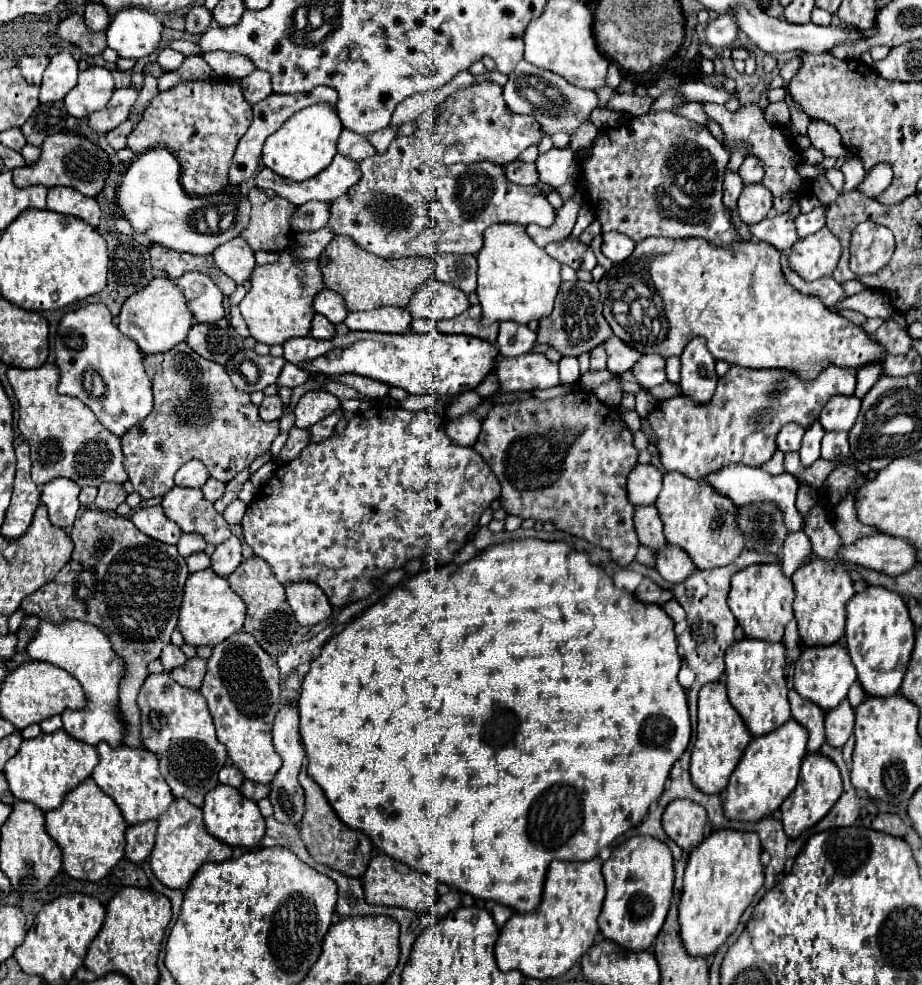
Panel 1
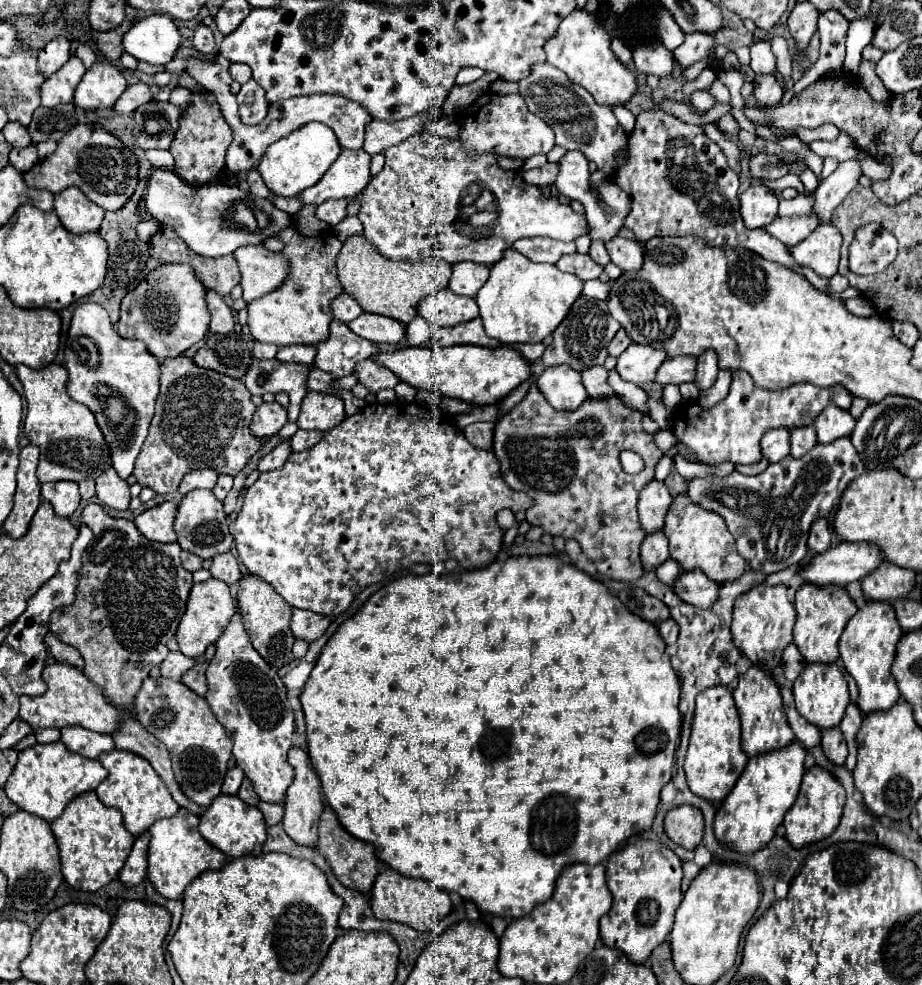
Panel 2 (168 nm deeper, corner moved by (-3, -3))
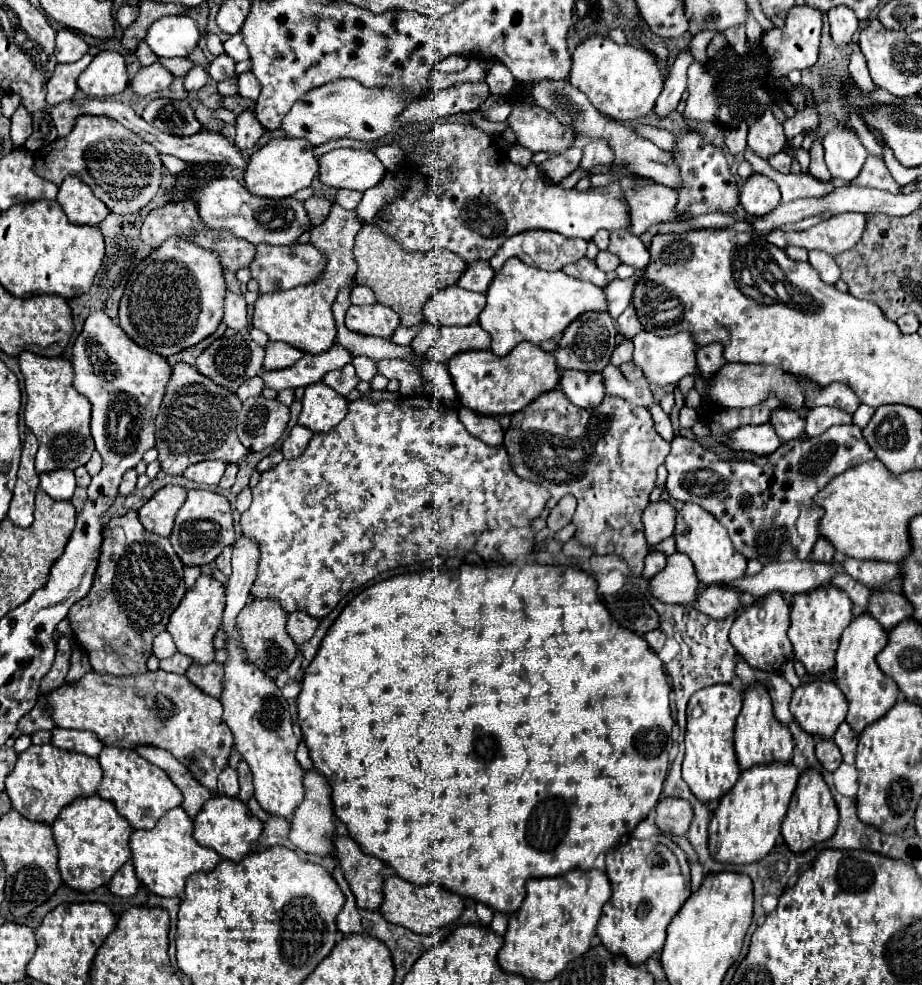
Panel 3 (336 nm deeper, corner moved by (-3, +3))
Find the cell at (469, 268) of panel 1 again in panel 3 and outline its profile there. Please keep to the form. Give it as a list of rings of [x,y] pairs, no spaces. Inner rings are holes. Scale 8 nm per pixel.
[[[472,261],[466,265],[462,277],[458,279],[458,285],[468,291],[486,293],[492,277],[494,277],[494,269],[490,267],[488,261]]]

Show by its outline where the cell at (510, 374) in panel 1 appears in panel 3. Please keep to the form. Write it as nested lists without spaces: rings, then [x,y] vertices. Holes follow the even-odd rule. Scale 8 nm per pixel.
[[[566,369],[560,373],[558,389],[568,397],[570,403],[582,409],[592,409],[604,399],[602,375]]]

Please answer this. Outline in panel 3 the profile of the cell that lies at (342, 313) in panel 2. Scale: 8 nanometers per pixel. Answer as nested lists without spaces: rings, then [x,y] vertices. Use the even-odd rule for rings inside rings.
[[[354,285],[352,291],[350,291],[350,301],[352,301],[352,305],[372,305],[376,299],[374,299],[374,293],[368,287]]]

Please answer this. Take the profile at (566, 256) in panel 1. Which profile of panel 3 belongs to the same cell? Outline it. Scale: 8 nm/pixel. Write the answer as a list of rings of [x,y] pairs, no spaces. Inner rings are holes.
[[[582,257],[570,265],[564,267],[564,273],[570,275],[570,277],[576,277],[576,279],[584,279],[584,281],[590,281],[598,287],[604,287],[608,281],[606,281],[606,275],[598,269],[596,261],[588,259],[588,257]]]

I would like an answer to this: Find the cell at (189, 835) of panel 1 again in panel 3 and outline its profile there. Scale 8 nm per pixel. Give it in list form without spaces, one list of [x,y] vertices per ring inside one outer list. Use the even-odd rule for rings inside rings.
[[[174,807],[164,813],[154,829],[134,831],[130,837],[130,849],[138,879],[148,887],[148,891],[160,897],[182,897],[184,883],[192,873],[212,871],[222,859],[216,851],[196,843],[194,821],[182,807]]]

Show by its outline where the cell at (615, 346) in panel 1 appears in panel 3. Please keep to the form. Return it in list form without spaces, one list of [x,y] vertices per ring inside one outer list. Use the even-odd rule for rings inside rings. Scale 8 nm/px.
[[[642,331],[638,333],[634,339],[634,353],[632,353],[632,363],[644,373],[644,377],[654,383],[654,385],[676,385],[684,375],[692,375],[694,373],[694,365],[696,365],[696,343],[692,341],[692,337],[688,337],[688,333],[678,333],[672,337],[658,337],[654,333]]]

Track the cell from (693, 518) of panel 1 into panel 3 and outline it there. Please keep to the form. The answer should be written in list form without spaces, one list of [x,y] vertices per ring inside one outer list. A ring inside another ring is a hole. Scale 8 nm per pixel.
[[[684,503],[682,509],[678,511],[672,537],[676,541],[676,549],[680,553],[686,553],[690,557],[690,561],[694,563],[694,569],[696,569],[700,583],[704,583],[704,585],[708,585],[708,583],[728,585],[728,583],[744,577],[746,557],[740,555],[738,551],[734,551],[732,541],[728,537],[728,531],[718,523],[718,519],[712,513],[704,511],[702,507],[698,507],[694,503]]]

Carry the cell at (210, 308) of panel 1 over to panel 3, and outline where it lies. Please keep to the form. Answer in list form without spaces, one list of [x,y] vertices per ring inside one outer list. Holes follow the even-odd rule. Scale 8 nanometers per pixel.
[[[226,293],[224,299],[224,319],[222,319],[228,327],[232,329],[244,329],[248,325],[246,319],[246,301],[242,295],[238,293]]]

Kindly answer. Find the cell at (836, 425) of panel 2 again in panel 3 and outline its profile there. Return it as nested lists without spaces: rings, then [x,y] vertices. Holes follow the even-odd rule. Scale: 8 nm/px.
[[[814,407],[806,413],[806,433],[816,437],[830,429],[832,425],[848,425],[852,423],[852,415],[834,407]]]

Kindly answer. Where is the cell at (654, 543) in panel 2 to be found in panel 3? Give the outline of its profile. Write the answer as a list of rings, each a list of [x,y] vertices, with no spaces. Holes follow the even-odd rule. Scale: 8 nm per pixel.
[[[650,551],[648,557],[644,559],[644,577],[654,577],[660,569],[666,565],[666,555],[662,551]]]

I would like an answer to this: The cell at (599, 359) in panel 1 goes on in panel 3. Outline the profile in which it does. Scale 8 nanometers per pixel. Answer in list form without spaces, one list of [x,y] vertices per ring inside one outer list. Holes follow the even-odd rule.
[[[628,307],[620,317],[618,317],[618,325],[620,325],[620,333],[624,335],[624,339],[632,339],[642,331],[642,325],[636,317],[636,311],[632,307]]]

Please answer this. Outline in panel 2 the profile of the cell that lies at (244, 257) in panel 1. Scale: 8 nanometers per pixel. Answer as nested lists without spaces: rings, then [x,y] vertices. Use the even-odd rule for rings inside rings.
[[[244,245],[234,253],[242,273],[242,299],[246,303],[274,291],[288,277],[290,265],[280,253],[268,251],[264,245]]]

